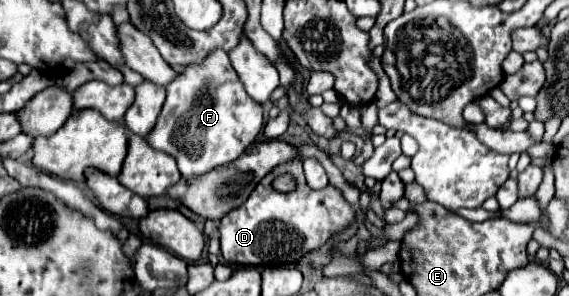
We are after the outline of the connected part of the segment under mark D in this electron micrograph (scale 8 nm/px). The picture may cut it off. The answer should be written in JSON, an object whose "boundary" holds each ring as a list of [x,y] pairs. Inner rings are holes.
{"boundary":[[[299,161],[285,163],[285,167],[277,167],[271,175],[263,177],[263,181],[255,187],[255,191],[241,207],[233,209],[221,219],[219,227],[221,255],[227,263],[237,265],[271,267],[291,263],[301,259],[307,251],[321,247],[335,233],[349,227],[353,219],[355,219],[353,207],[343,199],[343,195],[335,187],[329,185],[323,191],[313,191],[305,183],[301,163]],[[285,173],[293,175],[297,183],[297,187],[289,193],[273,189],[273,181]]]}

